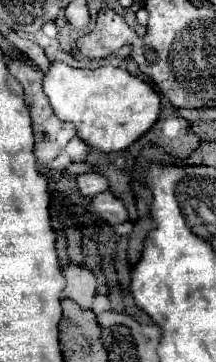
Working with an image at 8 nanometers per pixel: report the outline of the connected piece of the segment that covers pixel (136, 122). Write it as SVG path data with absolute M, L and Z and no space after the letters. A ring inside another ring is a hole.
M53 60L49 70L43 74L43 92L51 100L51 108L59 120L73 122L77 136L91 148L101 152L117 152L133 144L141 134L145 134L159 116L159 96L157 92L137 76L117 66L101 66L95 70L79 70L61 60Z

